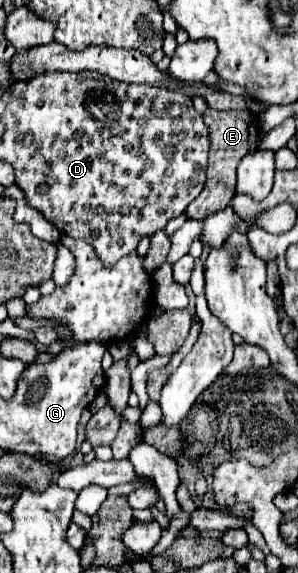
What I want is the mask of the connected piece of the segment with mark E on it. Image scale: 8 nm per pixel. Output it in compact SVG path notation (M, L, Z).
M249 109L243 111L205 111L203 121L209 127L209 165L207 165L207 181L201 195L189 203L185 209L187 219L205 219L211 213L225 209L235 197L235 169L239 161L257 149L259 139L259 119Z

